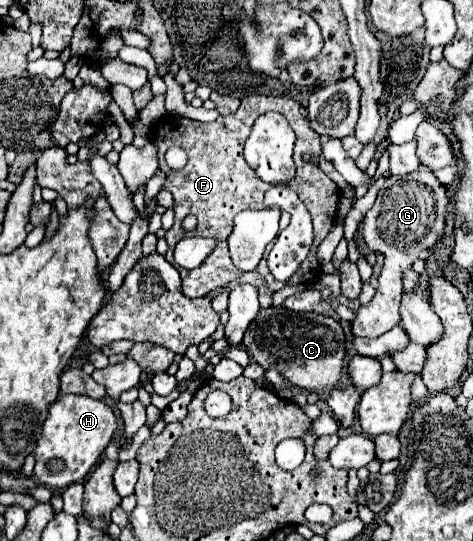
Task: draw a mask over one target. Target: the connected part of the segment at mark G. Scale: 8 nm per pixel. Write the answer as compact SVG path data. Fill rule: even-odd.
M421 164L415 172L409 172L407 176L389 176L379 188L377 200L361 224L363 240L373 252L381 252L385 256L385 264L379 276L379 288L373 302L357 310L357 318L353 320L355 336L377 338L401 320L399 304L403 294L405 272L413 268L413 262L421 252L433 248L433 244L443 238L449 204L451 198L447 194L447 188L425 164Z

